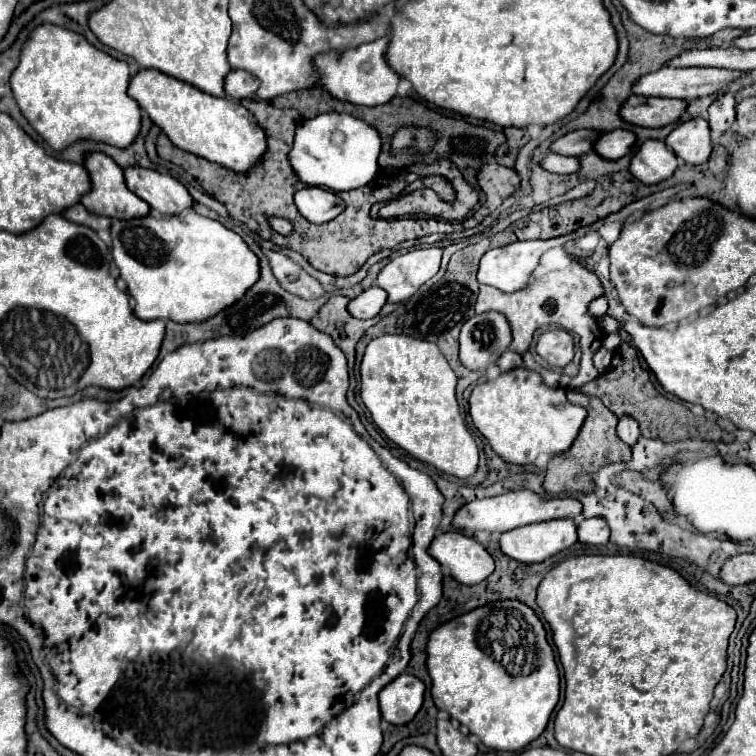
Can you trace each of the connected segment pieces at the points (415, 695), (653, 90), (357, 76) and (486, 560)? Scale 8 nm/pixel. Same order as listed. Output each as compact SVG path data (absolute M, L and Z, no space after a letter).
M400 673L378 693L380 715L392 725L404 725L414 719L424 701L424 683L408 673Z
M662 67L660 71L650 71L648 75L638 77L632 85L632 93L644 95L644 97L668 97L668 99L690 101L690 99L696 99L702 95L714 95L714 93L724 91L724 87L740 75L742 73L728 71L728 69L714 69L714 67L684 67L684 69Z
M384 37L384 39L376 39L372 43L362 43L358 47L346 49L346 51L328 51L328 53L316 55L314 57L316 73L318 73L316 85L326 89L332 97L336 97L340 101L350 101L350 103L366 105L366 107L388 103L388 99L392 99L392 95L396 95L396 85L398 85L400 77L388 67L388 63L384 59L386 45L388 45L388 39Z
M458 531L440 533L428 547L428 553L450 569L450 575L462 585L476 585L494 571L494 559L472 537Z

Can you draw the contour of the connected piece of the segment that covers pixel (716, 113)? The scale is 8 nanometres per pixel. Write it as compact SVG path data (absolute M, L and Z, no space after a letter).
M722 93L714 103L716 105L722 103L722 107L712 109L712 127L710 129L714 129L720 135L720 133L728 131L732 127L734 119L736 119L736 109L734 109L736 101L734 101L734 97L730 93Z

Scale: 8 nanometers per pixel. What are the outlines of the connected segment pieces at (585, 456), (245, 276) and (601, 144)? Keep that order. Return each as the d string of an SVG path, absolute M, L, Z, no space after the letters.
M568 389L566 397L572 403L584 405L588 411L588 417L586 417L578 437L570 445L570 449L564 451L562 455L550 457L550 461L548 461L544 487L552 495L558 495L562 491L592 491L592 473L604 465L604 453L610 453L610 459L614 459L614 461L630 459L630 447L616 435L616 415L608 407L604 407L604 403L598 397L588 397L576 389Z
M184 211L172 217L136 217L136 219L114 219L110 225L112 257L120 271L120 277L128 285L128 293L134 301L134 313L140 319L172 319L176 323L194 323L196 319L208 319L234 303L256 283L258 279L258 257L234 231L222 223L202 217L194 211Z
M626 129L602 133L594 141L594 153L598 153L602 159L608 159L608 161L620 159L620 157L630 153L630 149L634 145L634 139L636 139L636 135L632 131L626 131Z

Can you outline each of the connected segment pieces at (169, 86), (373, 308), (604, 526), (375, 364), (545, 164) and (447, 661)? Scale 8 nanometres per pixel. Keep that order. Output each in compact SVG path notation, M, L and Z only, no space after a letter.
M140 69L130 81L128 93L176 147L196 153L212 163L220 163L232 171L248 171L248 167L260 159L260 153L264 153L264 131L260 131L252 113L244 109L240 101L208 95L190 83L154 69Z
M368 287L358 297L350 299L346 309L356 319L370 319L370 317L380 313L380 309L386 303L386 299L388 297L384 295L384 291L380 291L378 287Z
M592 517L592 519L582 519L578 523L578 539L582 543L590 543L590 545L604 545L610 539L610 529L608 523L600 517Z
M382 335L368 343L366 353L360 363L362 389L360 397L368 407L374 423L384 431L388 439L392 439L398 447L414 455L416 459L434 465L436 469L456 475L460 479L470 477L478 467L478 447L474 443L472 433L468 431L460 407L454 395L456 389L456 373L448 365L446 357L440 353L436 343L414 339L408 335Z
M548 153L542 161L540 167L548 173L574 173L580 169L578 159L576 157L564 157L564 155L556 155L556 153Z
M504 599L454 617L430 633L426 653L426 669L432 679L436 707L466 725L488 749L518 751L544 731L560 697L560 673L546 639L544 623L526 603Z

